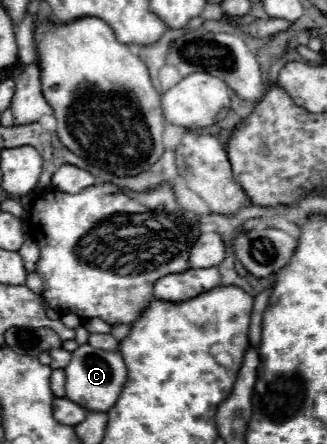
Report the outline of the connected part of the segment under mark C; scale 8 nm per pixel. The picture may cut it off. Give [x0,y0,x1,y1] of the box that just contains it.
[64,344,128,412]

